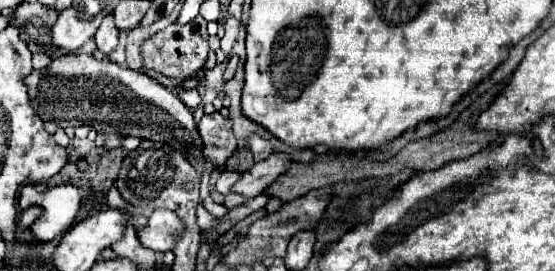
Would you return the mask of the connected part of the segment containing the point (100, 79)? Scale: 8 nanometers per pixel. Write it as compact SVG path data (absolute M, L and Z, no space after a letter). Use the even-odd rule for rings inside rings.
M64 54L44 70L34 70L26 78L32 106L42 120L52 120L60 128L92 126L96 132L136 136L156 140L182 152L186 160L202 160L202 136L192 110L176 92L154 82L144 72L122 68L116 62L96 60L92 54Z

